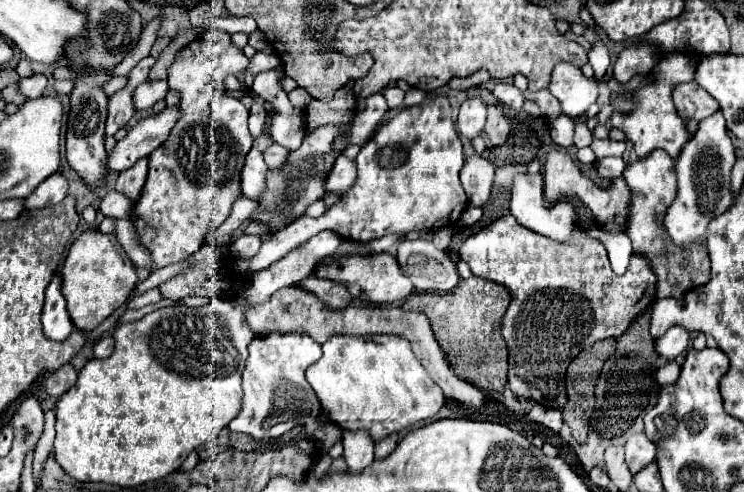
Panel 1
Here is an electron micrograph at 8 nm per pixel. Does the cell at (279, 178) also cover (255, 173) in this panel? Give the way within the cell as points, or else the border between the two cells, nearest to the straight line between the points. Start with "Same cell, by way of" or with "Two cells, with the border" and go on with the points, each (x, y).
Two cells, with the border (256, 200), (259, 197), (261, 197), (261, 195), (263, 195), (263, 193), (265, 192), (266, 174), (268, 173), (268, 170), (270, 168)

